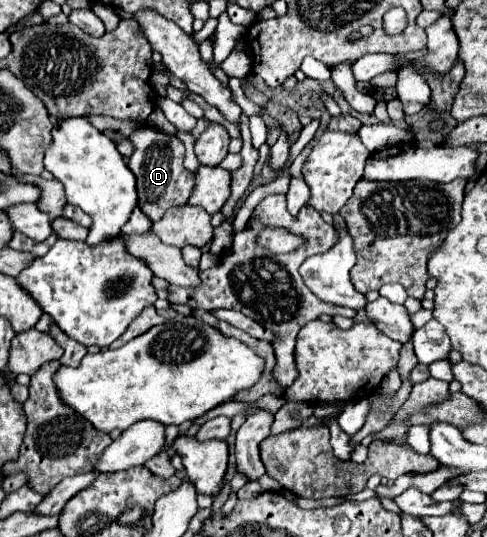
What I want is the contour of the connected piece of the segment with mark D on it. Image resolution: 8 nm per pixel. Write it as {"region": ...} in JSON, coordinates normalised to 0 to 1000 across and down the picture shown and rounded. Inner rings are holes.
{"region":[[[292,236],[267,251],[267,263],[275,266],[275,285],[263,296],[263,311],[279,326],[283,385],[296,393],[296,400],[304,400],[304,408],[312,415],[320,415],[333,408],[333,400],[349,385],[386,378],[386,371],[394,363],[394,348],[402,345],[398,326],[390,318],[382,318],[374,307],[378,270],[366,255],[337,251],[312,236]]]}

